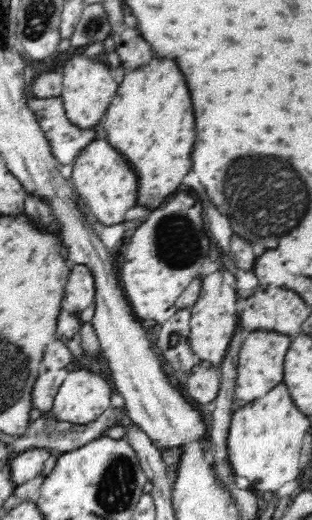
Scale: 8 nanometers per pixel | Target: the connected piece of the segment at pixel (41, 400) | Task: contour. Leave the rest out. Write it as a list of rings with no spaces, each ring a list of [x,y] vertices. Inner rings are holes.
[[[70,367],[41,370],[41,374],[36,379],[34,387],[32,387],[34,408],[38,408],[42,414],[51,411],[53,399],[70,370]]]

